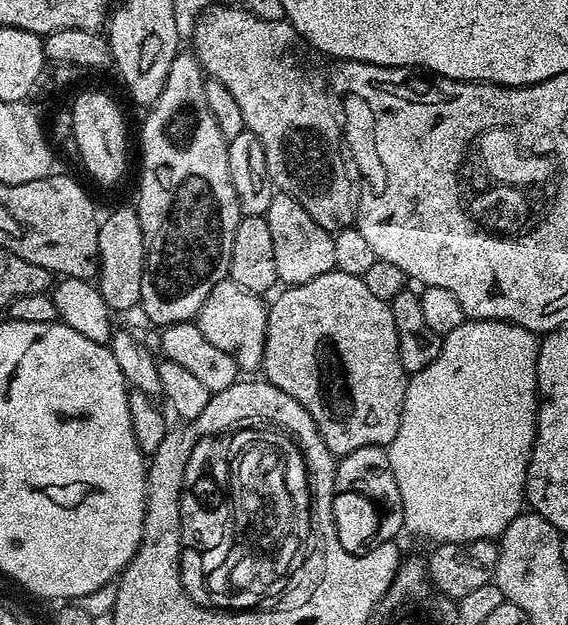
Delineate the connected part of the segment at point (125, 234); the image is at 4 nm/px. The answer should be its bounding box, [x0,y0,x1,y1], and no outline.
[96,206,143,312]

